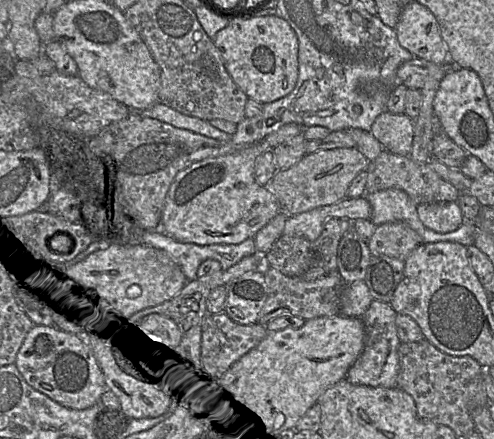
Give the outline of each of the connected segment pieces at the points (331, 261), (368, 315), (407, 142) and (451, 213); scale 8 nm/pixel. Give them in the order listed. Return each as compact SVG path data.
M327 219L321 234L314 241L282 234L266 253L266 260L270 266L289 277L301 277L307 281L322 277L337 270L338 244L344 233L351 228L351 223L347 219Z
M373 299L367 311L360 318L364 327L364 347L353 365L349 368L346 380L353 385L370 387L398 388L397 375L399 370L398 348L400 340L397 335L397 313L389 303Z
M384 111L376 117L371 131L383 149L403 157L409 157L414 136L413 120L406 114Z
M456 202L420 205L416 210L423 226L440 234L455 231L464 221Z

